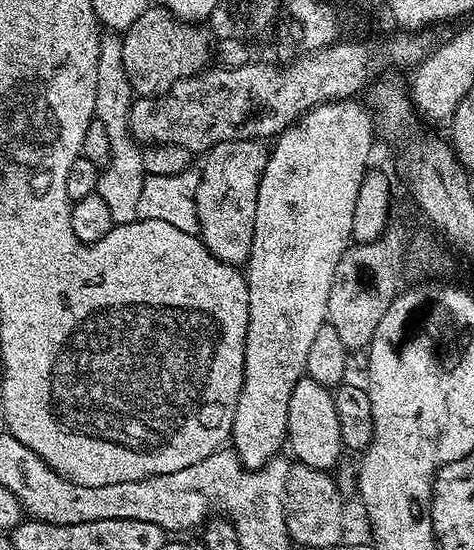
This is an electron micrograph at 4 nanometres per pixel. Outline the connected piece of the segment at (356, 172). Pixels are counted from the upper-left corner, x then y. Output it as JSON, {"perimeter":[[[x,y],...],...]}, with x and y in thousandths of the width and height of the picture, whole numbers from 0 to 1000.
{"perimeter":[[[757,180],[703,182],[696,189],[675,189],[658,196],[622,225],[601,233],[580,249],[572,264],[565,293],[553,309],[553,324],[544,331],[544,382],[536,382],[536,440],[527,447],[523,478],[513,489],[515,509],[523,515],[523,591],[519,593],[519,629],[515,631],[515,685],[511,687],[511,716],[502,716],[502,738],[494,745],[489,769],[487,813],[494,816],[519,851],[534,855],[555,851],[576,829],[601,813],[608,798],[608,747],[612,745],[612,709],[646,682],[648,651],[654,629],[671,605],[671,596],[688,589],[692,551],[696,549],[696,520],[705,520],[705,491],[730,462],[734,445],[745,442],[747,367],[755,367],[755,345],[764,338],[778,311],[776,289],[785,284],[785,247],[789,249],[789,213],[774,187]]]}

